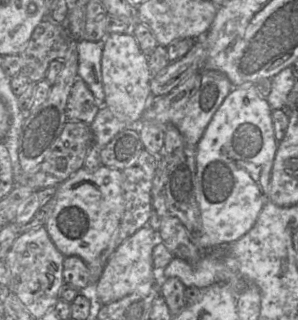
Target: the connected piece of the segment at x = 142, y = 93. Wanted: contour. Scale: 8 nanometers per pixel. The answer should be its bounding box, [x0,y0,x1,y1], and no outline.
[101,33,152,123]

